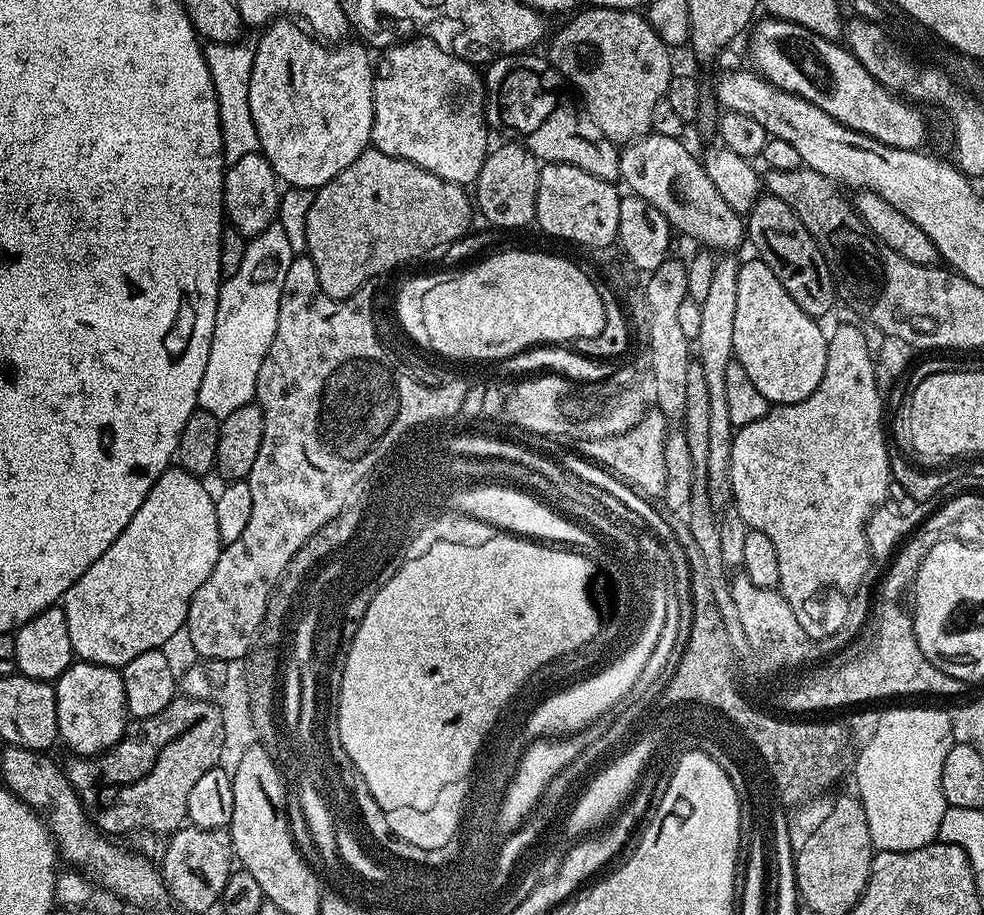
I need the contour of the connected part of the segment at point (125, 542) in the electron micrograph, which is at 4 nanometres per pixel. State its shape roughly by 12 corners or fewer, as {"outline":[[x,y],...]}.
{"outline":[[169,466],[64,592],[70,646],[120,670],[181,635],[222,547]]}

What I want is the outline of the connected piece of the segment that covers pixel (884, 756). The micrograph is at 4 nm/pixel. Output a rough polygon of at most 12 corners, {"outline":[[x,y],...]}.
{"outline":[[892,706],[860,760],[873,849],[937,839],[953,717]]}

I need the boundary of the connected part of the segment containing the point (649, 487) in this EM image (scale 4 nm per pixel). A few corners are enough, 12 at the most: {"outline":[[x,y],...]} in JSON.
{"outline":[[652,406],[596,440],[597,464],[649,498],[668,484],[669,421]]}

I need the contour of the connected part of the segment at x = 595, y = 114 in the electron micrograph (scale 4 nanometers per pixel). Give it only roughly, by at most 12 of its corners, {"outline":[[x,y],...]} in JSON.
{"outline":[[586,8],[546,59],[598,130],[652,132],[673,53],[647,15]]}

